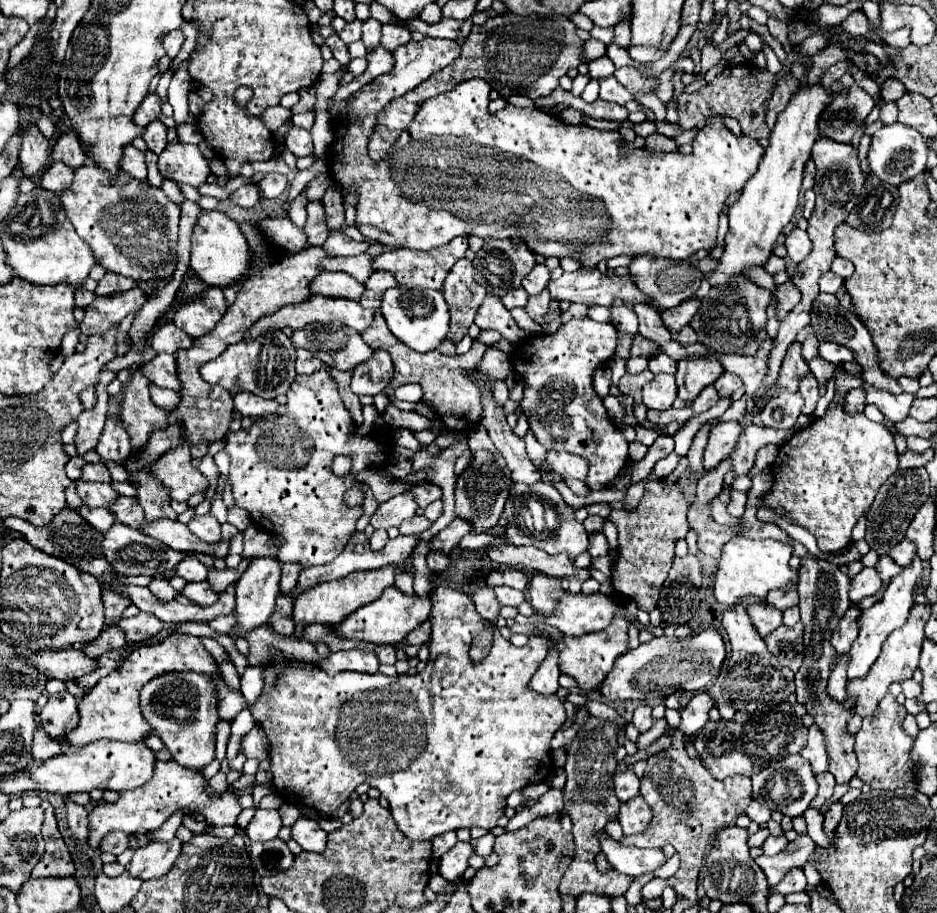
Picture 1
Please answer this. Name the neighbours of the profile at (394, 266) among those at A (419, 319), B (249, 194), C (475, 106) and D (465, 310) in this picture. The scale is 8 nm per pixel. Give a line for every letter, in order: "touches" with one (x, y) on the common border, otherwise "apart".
A: touches (419, 287)
B: apart
C: touches (429, 250)
D: touches (449, 271)

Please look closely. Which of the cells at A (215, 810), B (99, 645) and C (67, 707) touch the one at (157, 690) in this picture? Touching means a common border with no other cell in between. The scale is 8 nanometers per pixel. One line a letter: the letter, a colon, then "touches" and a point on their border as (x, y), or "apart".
A: touches (185, 766)
B: apart
C: apart

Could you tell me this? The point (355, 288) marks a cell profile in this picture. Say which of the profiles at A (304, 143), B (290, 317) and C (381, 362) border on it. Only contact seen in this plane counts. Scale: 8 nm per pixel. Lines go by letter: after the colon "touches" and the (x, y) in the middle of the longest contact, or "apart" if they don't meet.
A: apart
B: touches (334, 297)
C: apart

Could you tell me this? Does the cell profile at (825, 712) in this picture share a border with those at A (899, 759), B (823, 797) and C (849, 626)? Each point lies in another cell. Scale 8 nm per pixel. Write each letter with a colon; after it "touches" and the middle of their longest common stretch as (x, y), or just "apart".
A: touches (855, 756)
B: touches (833, 776)
C: touches (835, 628)

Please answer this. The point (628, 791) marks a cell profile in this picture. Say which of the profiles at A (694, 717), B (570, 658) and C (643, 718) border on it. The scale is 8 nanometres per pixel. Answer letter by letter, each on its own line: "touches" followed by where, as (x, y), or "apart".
A: apart
B: apart
C: apart

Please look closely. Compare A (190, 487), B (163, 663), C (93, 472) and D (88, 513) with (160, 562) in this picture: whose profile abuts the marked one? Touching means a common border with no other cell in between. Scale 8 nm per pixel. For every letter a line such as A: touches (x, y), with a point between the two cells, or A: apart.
A: apart
B: apart
C: apart
D: touches (109, 527)

